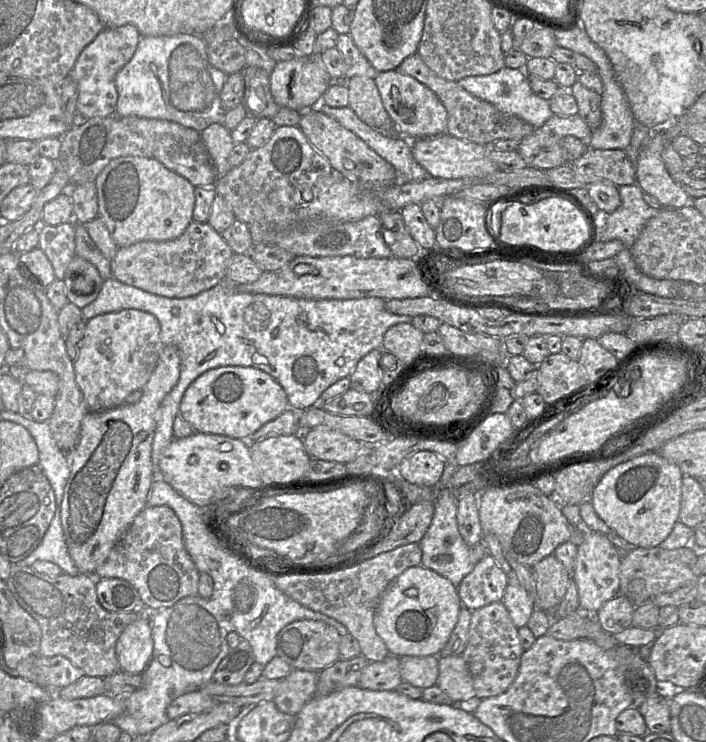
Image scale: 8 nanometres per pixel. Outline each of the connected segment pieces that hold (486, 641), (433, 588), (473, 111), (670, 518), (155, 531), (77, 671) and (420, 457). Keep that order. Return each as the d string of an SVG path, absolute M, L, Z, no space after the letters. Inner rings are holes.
M502 601L472 611L468 641L461 656L471 673L474 695L484 699L505 692L518 673L523 651L518 628L512 622Z
M422 565L413 566L397 576L381 596L374 626L393 656L438 656L458 622L461 608L457 588L451 581Z
M418 53L405 58L397 69L414 77L438 96L447 110L446 133L449 135L485 146L492 146L495 141L500 139L522 140L537 129L522 118L501 111L490 102L474 96L462 88L457 81L449 81L439 77L425 64Z
M658 451L645 453L607 471L594 487L591 503L597 515L620 538L636 547L657 547L669 536L679 519L682 477L679 466L663 458Z
M147 505L135 517L107 559L96 569L94 577L96 579L120 578L127 580L139 592L143 606L156 611L170 607L185 597L198 595L199 574L200 572L185 548L181 523L175 512L167 506Z
M37 655L36 666L39 669L36 684L49 691L59 691L85 675L83 670L62 655L52 657Z
M422 450L404 458L396 473L406 481L426 487L438 486L445 467L445 461L438 454Z

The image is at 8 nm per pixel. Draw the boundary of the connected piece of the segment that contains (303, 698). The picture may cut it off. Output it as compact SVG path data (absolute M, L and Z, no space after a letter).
M292 669L281 681L281 692L273 699L279 711L296 716L316 694L319 672Z

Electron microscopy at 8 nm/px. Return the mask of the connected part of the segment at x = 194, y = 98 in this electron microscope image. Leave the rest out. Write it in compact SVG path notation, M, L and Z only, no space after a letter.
M177 34L172 36L141 36L131 60L116 74L118 93L115 115L168 120L198 132L213 123L224 123L227 111L222 107L221 91L229 75L214 68L208 59L201 35Z

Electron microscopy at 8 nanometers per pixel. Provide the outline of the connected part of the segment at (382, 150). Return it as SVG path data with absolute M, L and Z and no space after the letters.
M320 102L312 109L322 111L361 138L396 169L400 181L421 181L431 177L413 157L409 138L386 135L370 127L349 106L335 108Z

